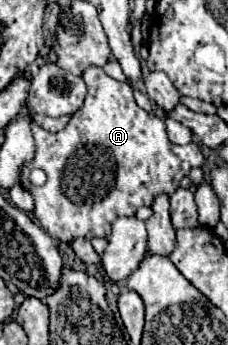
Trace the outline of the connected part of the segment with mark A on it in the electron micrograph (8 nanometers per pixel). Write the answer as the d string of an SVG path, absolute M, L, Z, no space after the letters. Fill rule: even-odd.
M90 66L82 74L82 78L88 88L86 100L84 100L82 108L72 114L68 126L62 132L50 134L32 122L32 132L36 138L36 156L22 170L22 176L20 176L20 184L34 196L36 206L34 206L32 214L34 214L36 222L52 238L58 238L62 242L72 242L78 236L88 238L88 240L92 240L96 236L108 236L110 224L118 216L134 216L140 206L150 206L152 198L156 194L162 194L162 192L172 194L178 188L180 180L184 176L188 176L190 168L202 166L202 162L204 162L204 156L202 156L198 144L190 142L190 144L178 146L178 144L170 142L164 120L142 110L136 104L128 82L112 80L98 66ZM34 168L42 168L46 172L48 180L44 186L30 184L28 176L30 176L30 170L34 170Z

